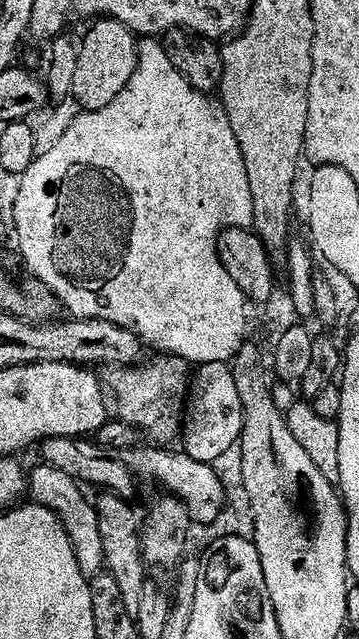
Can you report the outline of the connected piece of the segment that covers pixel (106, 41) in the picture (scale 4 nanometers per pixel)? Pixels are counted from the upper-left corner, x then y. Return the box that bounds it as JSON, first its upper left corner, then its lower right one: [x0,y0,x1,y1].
[72,17,138,111]

